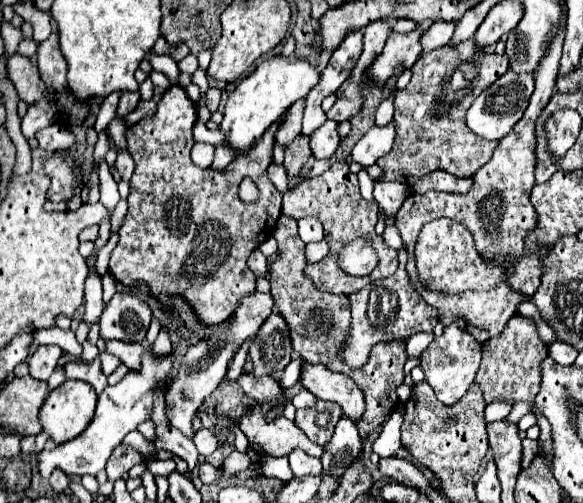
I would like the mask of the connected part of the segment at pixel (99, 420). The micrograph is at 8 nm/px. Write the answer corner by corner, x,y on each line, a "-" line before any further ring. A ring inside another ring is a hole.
148,350
144,354
144,362
142,362
140,372
128,372
116,386
106,386
104,388
104,392
98,396
94,418
82,434
78,434
76,438
64,442
64,444
54,446
54,448
44,448
38,454
38,472
40,472
40,476
44,480
48,480
50,474
56,468
60,468
68,476
84,476
84,474
96,476
100,470
104,470
106,460
110,458
112,450
124,440
124,436
130,430
136,430
136,426
140,422
150,418
154,388
158,384
162,384
162,386
168,384
170,368
172,368
170,356
154,358
152,352

